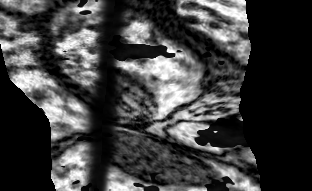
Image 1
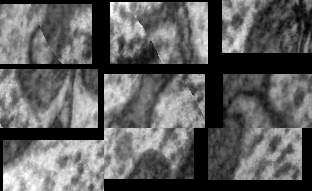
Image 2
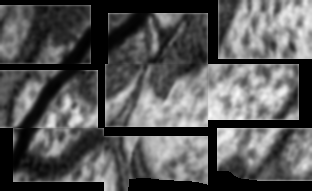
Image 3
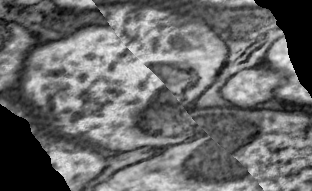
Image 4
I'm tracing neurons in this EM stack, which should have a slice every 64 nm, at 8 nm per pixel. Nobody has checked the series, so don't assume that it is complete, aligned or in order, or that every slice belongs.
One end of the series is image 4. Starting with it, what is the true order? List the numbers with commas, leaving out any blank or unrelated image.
4, 1, 2, 3

